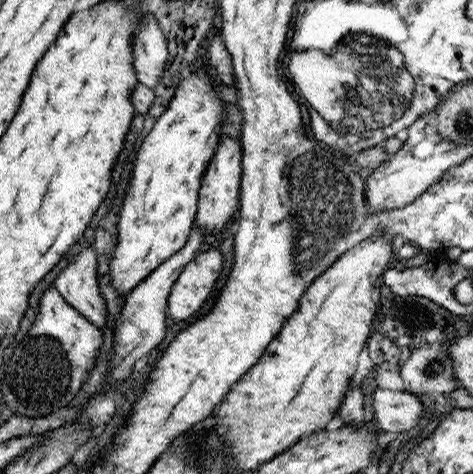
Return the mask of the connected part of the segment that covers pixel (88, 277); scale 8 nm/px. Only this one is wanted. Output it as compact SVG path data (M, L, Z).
M92 248L78 253L55 279L55 287L84 318L104 330L106 302L96 276L96 252Z

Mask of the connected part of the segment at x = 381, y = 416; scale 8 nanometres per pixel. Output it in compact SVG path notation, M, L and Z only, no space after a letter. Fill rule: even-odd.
M377 387L373 394L373 407L379 432L385 438L399 432L415 431L424 416L426 406L418 396L406 391L394 391Z

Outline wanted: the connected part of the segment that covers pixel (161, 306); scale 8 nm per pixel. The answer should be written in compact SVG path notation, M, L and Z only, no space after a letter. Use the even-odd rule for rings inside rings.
M194 225L190 233L190 239L186 246L176 255L167 258L162 264L159 264L149 276L141 280L126 296L124 310L116 322L116 332L114 332L114 354L112 354L112 366L110 366L110 380L124 380L130 370L134 360L142 358L148 354L152 348L156 348L164 340L164 330L166 330L166 304L172 285L180 276L183 268L194 257L200 253L201 244L207 232Z

